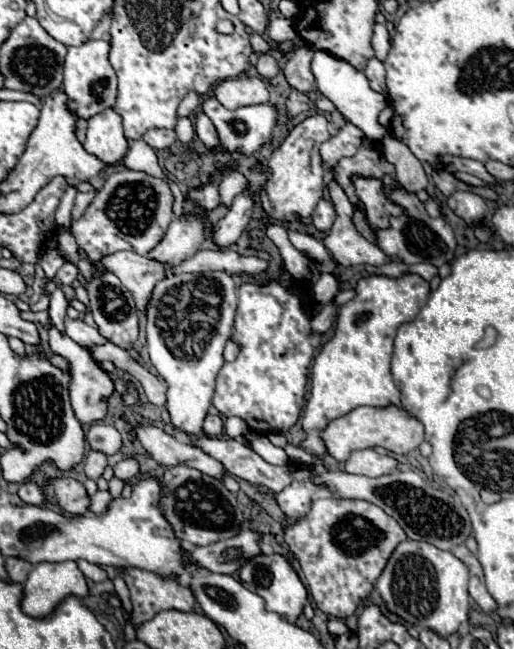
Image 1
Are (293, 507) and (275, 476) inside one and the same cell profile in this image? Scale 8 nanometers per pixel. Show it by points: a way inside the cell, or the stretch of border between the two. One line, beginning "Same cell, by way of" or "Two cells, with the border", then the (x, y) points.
Two cells, with the border (274, 494), (280, 493), (281, 491), (283, 491), (283, 489), (285, 489), (285, 487), (292, 485), (293, 472), (291, 464)

